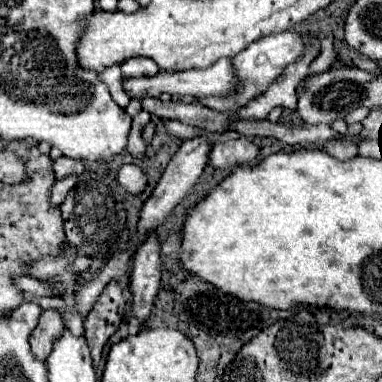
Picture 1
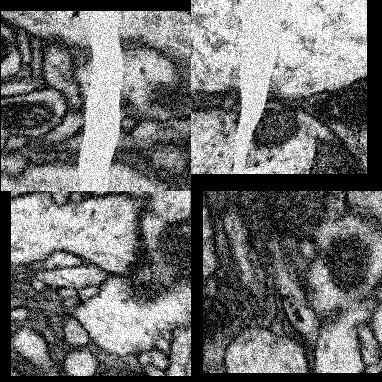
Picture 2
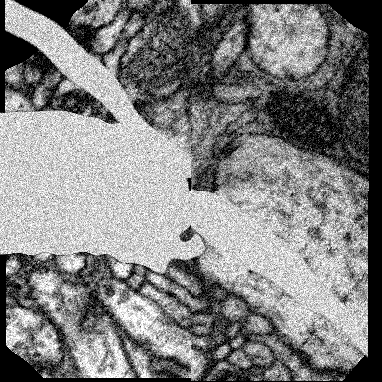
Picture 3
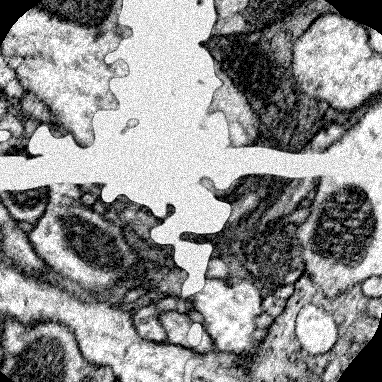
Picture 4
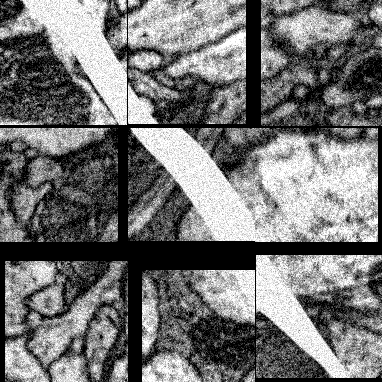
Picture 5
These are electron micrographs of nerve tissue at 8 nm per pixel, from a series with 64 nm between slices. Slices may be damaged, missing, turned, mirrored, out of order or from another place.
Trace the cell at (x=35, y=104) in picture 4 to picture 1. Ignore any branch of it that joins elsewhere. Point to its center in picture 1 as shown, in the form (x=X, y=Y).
(x=340, y=149)

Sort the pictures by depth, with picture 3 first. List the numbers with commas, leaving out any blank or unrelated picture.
3, 5, 1, 2, 4

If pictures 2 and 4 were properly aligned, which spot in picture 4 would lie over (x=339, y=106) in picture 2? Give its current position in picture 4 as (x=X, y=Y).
(x=233, y=54)

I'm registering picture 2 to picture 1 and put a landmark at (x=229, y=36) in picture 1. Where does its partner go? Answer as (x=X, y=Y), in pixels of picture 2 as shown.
(x=169, y=38)

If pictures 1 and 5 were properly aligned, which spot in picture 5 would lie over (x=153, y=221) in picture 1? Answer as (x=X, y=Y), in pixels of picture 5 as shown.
(x=133, y=219)

